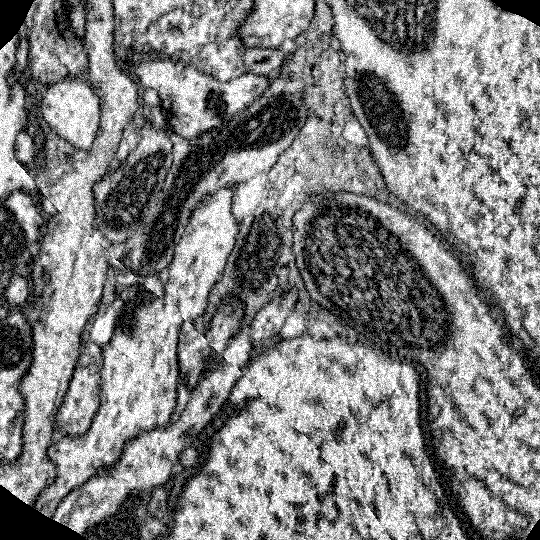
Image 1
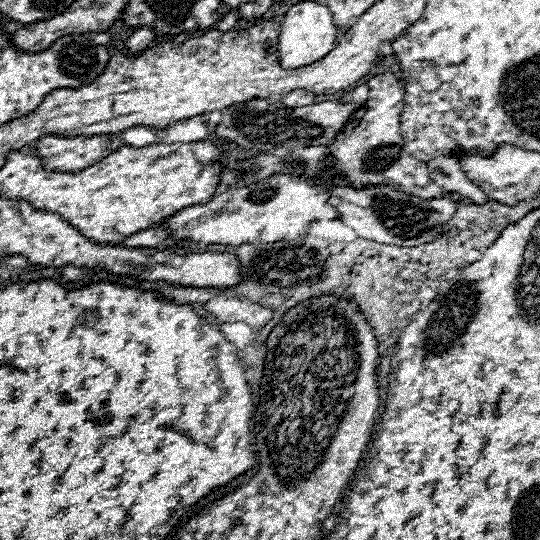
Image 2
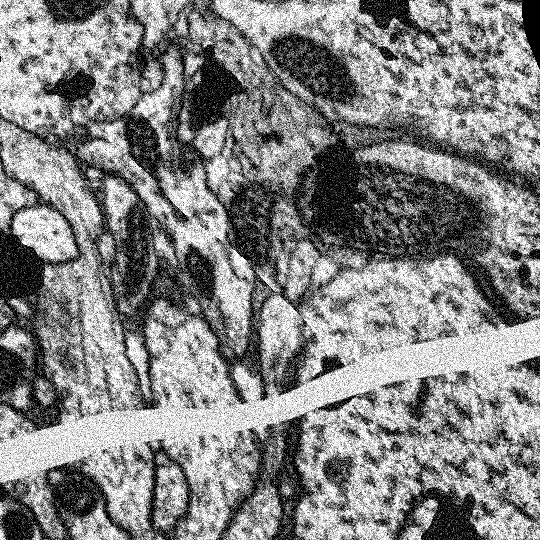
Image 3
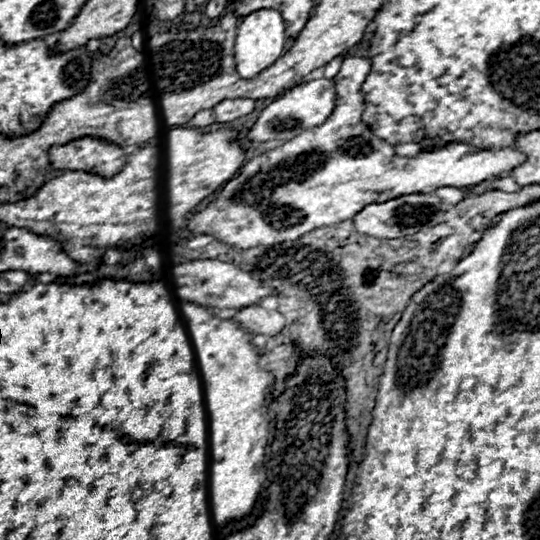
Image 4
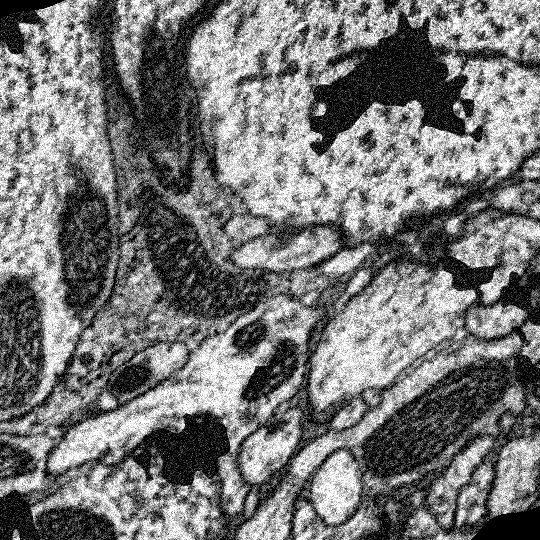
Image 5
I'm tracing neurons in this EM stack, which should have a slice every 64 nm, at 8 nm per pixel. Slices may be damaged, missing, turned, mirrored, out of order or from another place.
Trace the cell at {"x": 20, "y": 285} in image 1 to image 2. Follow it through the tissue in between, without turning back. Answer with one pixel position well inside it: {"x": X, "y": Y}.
{"x": 142, "y": 38}

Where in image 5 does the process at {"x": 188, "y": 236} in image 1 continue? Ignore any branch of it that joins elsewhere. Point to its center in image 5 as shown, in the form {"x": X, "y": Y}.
{"x": 233, "y": 382}

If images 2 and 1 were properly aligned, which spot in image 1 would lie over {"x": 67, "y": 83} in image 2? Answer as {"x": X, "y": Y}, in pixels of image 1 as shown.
{"x": 18, "y": 366}

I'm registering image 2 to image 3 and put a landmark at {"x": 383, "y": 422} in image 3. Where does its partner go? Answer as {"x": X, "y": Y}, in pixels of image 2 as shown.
{"x": 117, "y": 387}

